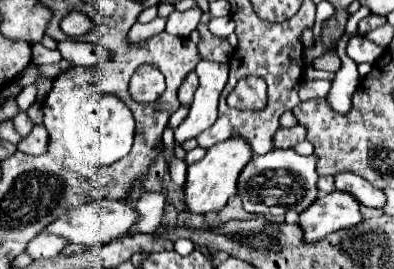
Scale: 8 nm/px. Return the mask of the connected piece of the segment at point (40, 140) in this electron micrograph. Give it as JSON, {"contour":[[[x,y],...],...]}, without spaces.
{"contour":[[[36,124],[32,128],[32,132],[28,136],[24,136],[20,142],[18,142],[18,150],[24,152],[24,154],[44,154],[46,152],[46,146],[48,146],[48,132],[42,124]]]}

